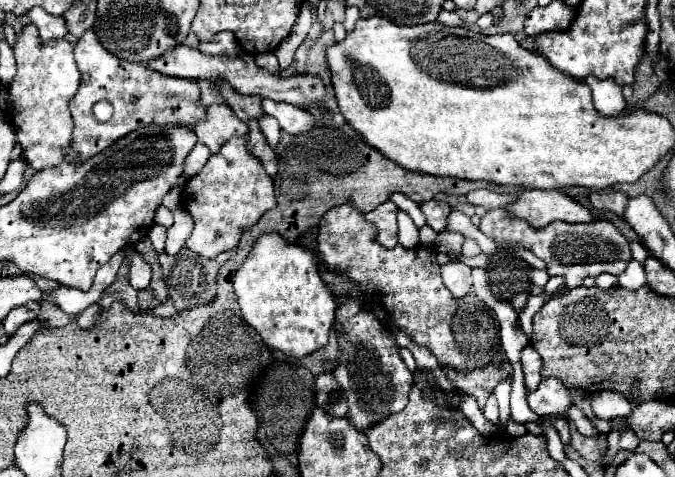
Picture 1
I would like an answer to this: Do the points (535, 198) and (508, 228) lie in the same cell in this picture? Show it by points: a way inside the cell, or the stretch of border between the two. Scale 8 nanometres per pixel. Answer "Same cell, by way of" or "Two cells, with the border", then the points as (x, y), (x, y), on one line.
Two cells, with the border (503, 208), (510, 217), (527, 221), (536, 229), (544, 228), (554, 221), (565, 221), (566, 223), (574, 224), (589, 223), (594, 220)

